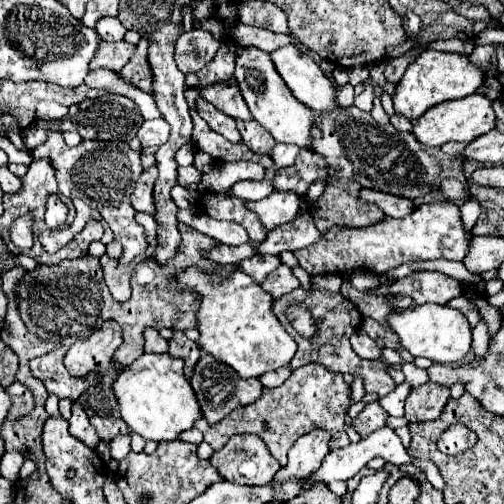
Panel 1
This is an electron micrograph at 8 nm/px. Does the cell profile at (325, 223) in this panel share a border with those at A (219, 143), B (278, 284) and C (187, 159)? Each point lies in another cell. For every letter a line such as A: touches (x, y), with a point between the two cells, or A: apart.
A: apart
B: apart
C: apart

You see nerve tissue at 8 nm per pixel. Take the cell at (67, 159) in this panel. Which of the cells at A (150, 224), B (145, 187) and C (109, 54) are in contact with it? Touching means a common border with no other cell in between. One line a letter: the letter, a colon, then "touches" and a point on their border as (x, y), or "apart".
A: touches (145, 233)
B: touches (133, 192)
C: apart

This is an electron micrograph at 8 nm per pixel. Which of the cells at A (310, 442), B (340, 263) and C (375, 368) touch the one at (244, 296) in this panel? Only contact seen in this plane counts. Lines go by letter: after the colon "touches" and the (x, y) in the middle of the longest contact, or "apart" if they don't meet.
A: apart
B: apart
C: touches (295, 352)

